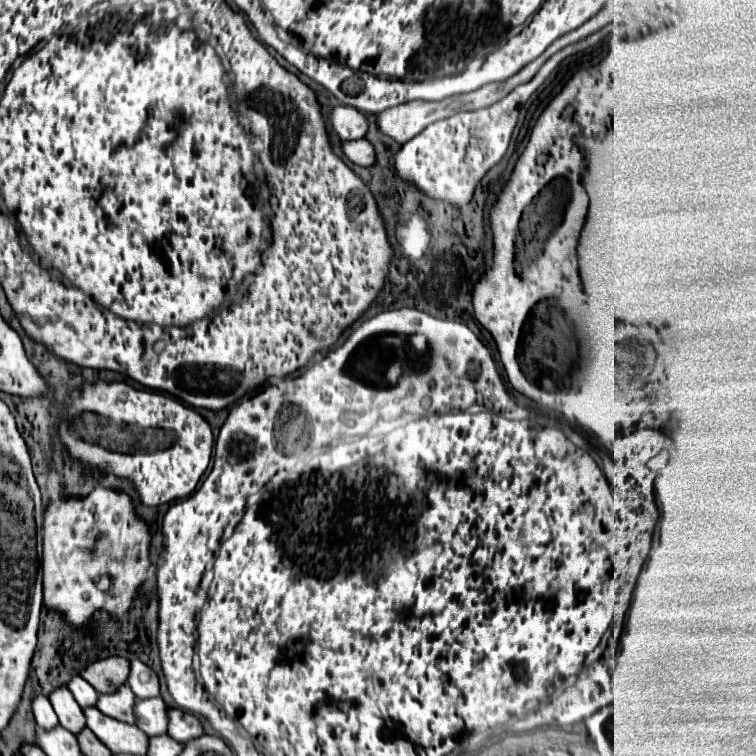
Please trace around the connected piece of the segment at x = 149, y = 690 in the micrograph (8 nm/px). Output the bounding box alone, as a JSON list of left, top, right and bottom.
[128,660,160,698]

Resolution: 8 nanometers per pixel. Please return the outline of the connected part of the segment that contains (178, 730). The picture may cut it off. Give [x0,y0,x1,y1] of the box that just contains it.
[168,710,204,742]

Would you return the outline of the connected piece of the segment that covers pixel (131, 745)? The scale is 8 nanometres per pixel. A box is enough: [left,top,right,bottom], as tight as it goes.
[84,708,148,754]

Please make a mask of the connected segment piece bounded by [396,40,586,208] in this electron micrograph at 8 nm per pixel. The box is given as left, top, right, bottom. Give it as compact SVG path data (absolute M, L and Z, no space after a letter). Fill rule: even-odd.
M586 40L578 44L570 44L564 50L558 50L552 58L546 60L546 64L538 70L538 74L526 82L516 86L506 98L500 102L476 110L476 112L460 112L446 120L430 124L426 130L422 130L418 136L414 136L410 142L406 142L400 152L396 154L396 172L406 182L414 184L422 192L426 192L430 198L444 200L452 204L454 208L462 208L470 202L474 194L474 186L482 180L482 176L502 160L502 156L508 150L510 136L516 126L516 110L522 102L530 98L530 94L548 78L548 74L570 54L576 54L586 48Z

